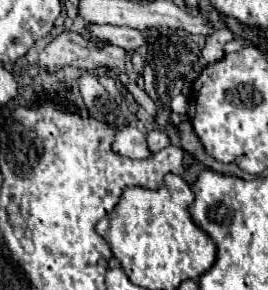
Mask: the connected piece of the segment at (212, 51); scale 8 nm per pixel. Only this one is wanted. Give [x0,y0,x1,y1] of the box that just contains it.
[202,28,233,64]

